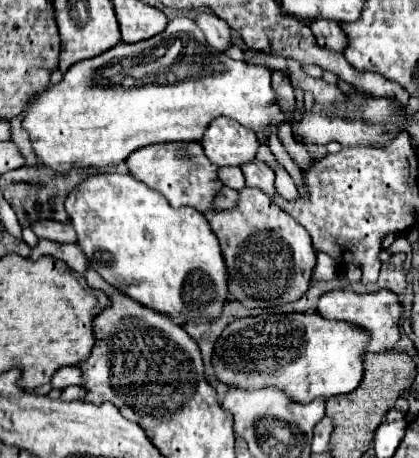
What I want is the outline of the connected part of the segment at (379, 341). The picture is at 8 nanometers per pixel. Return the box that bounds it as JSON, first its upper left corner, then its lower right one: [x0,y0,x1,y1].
[317,290,403,352]

